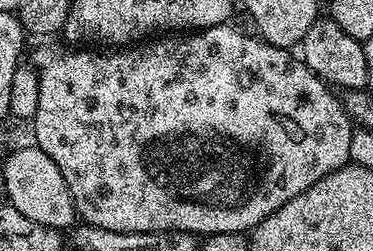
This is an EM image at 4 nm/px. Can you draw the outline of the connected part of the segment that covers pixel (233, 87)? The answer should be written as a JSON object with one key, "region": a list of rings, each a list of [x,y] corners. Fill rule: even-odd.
{"region":[[[225,23],[189,32],[187,36],[164,35],[147,43],[133,44],[127,51],[91,53],[84,49],[88,47],[55,49],[48,45],[52,43],[44,43],[41,49],[33,51],[32,57],[30,53],[31,64],[40,73],[38,111],[30,125],[36,132],[34,144],[58,163],[58,171],[62,171],[62,179],[66,179],[66,187],[70,187],[72,202],[81,222],[106,231],[190,231],[197,235],[226,231],[248,233],[262,223],[262,219],[278,211],[282,203],[290,203],[294,195],[302,195],[302,191],[318,183],[318,179],[349,164],[354,125],[341,98],[325,85],[321,77],[309,71],[299,56],[269,45],[259,36],[249,33],[235,29],[232,23]]]}

